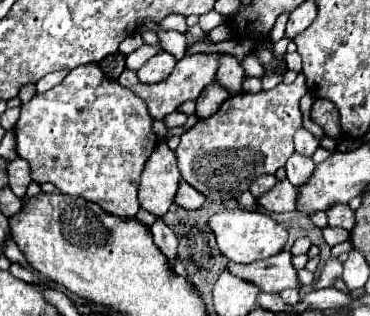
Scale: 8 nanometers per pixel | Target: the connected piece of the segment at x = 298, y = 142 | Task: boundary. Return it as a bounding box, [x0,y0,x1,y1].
[293,127,319,157]

